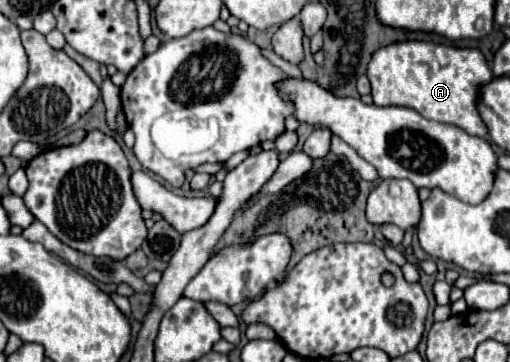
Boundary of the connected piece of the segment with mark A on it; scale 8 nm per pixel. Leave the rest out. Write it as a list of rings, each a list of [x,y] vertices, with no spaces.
[[[405,40],[383,46],[367,66],[371,96],[377,106],[407,106],[433,122],[453,124],[473,136],[487,138],[487,126],[477,112],[481,84],[491,80],[485,56],[475,48],[457,48],[427,40]]]

